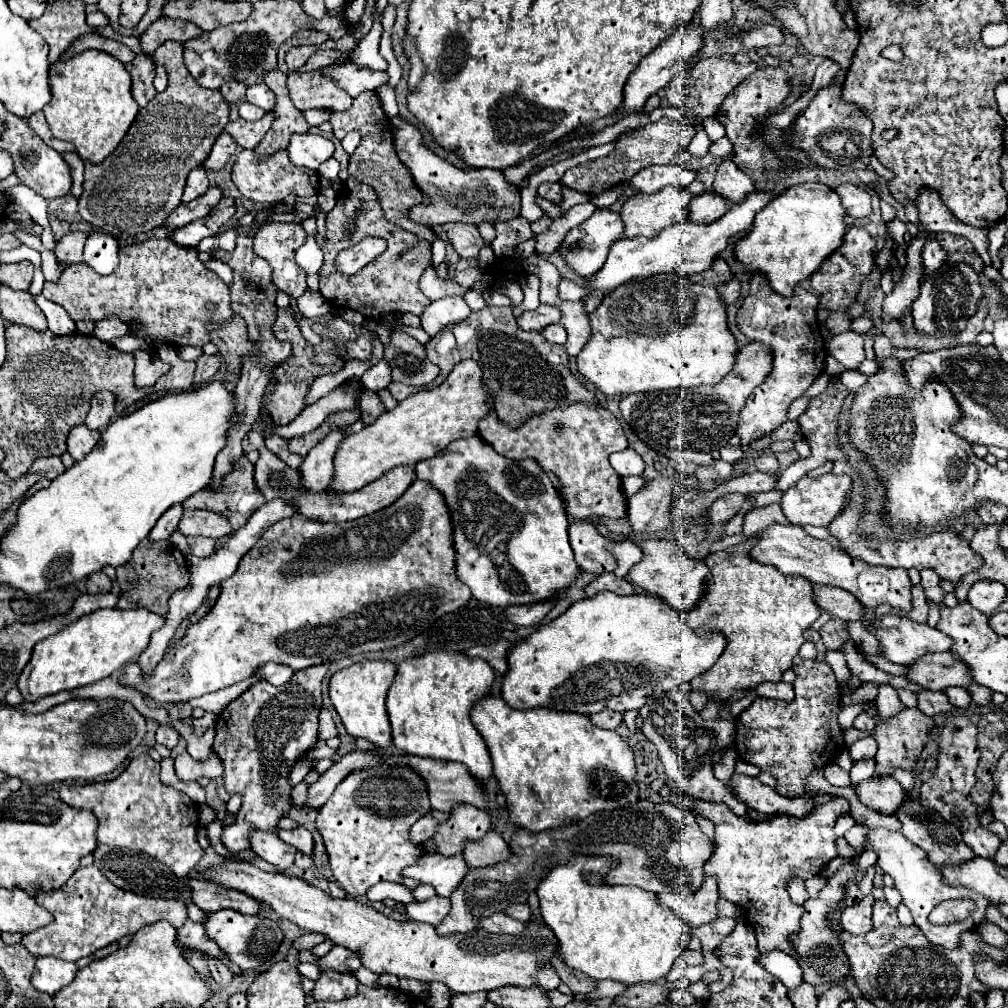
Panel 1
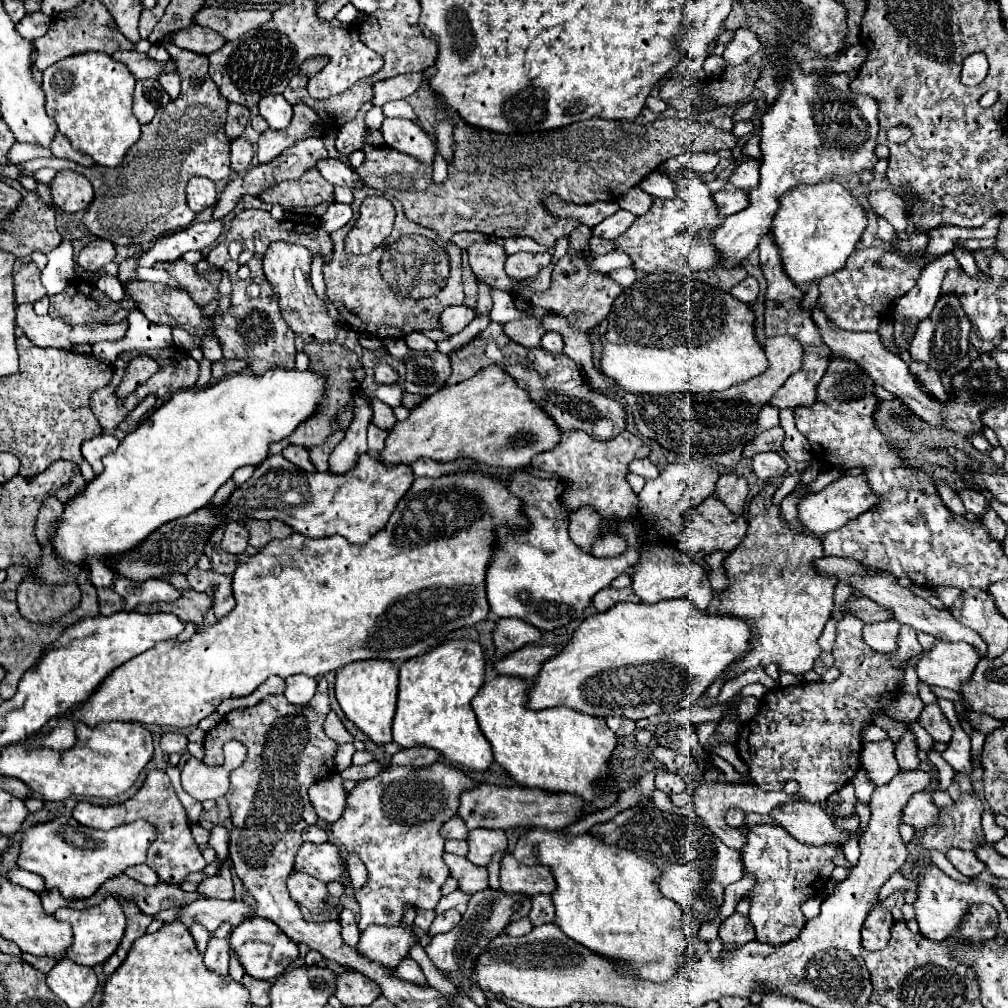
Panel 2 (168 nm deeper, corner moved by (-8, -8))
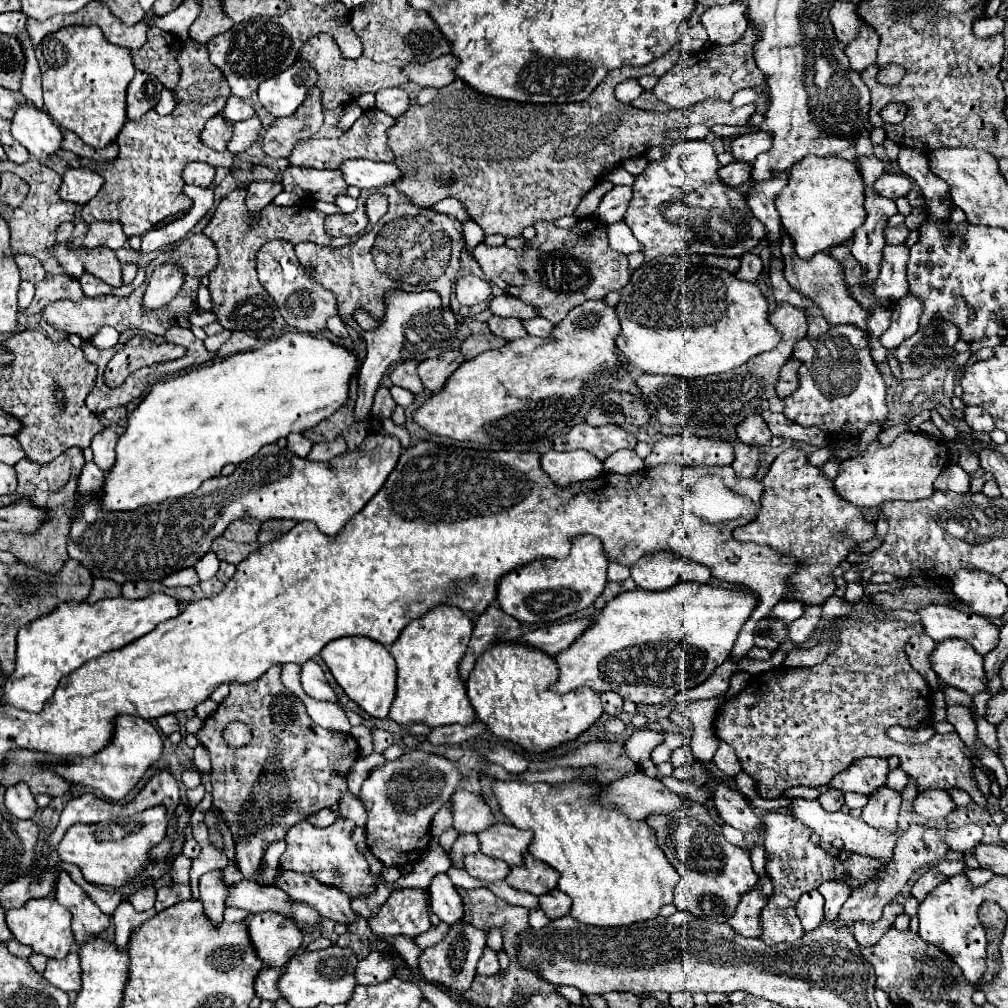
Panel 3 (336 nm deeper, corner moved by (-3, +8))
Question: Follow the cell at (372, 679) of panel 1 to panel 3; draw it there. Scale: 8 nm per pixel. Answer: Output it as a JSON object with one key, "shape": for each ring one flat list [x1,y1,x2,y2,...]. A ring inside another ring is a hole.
{"shape":[[345,636,331,640,331,644,323,648,321,658,331,670,337,684,353,702,357,702,373,718,387,718,389,706,395,696,395,660,383,644,361,636]]}

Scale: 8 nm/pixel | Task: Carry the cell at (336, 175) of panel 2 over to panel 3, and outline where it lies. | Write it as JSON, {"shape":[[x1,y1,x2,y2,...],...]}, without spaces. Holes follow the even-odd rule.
{"shape":[[347,160,341,168,347,184,359,190,375,190,381,186,391,186,403,178,395,164,371,162,371,160]]}

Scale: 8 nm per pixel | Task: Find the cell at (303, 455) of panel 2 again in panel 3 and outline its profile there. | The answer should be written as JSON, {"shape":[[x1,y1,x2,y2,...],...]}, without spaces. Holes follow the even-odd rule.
{"shape":[[291,434,287,438,287,450,293,452,295,456,299,456,299,458,305,458,309,454,311,446,313,446,313,442,307,440,303,434]]}

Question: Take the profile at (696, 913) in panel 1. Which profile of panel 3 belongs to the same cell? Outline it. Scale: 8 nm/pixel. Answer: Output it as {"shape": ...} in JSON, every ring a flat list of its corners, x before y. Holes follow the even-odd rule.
{"shape":[[753,890,749,894,745,894,733,914,733,918,727,920,727,924,749,938,759,938,759,912,763,908,763,904,767,904,767,896,763,890]]}

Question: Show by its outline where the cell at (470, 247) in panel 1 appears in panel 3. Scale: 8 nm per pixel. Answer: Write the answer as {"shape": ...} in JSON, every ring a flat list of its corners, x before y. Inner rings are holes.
{"shape":[[593,216,581,218,573,228,559,228,553,222,539,222,539,224,535,224,535,230,537,230,537,236,533,240,529,240,523,250,511,250,507,246,491,248,481,242,475,246,473,256,479,262,483,274,487,276,489,282,497,284,505,294,515,296,515,298,523,300,525,304,531,304,537,310,537,316,551,320,553,324,559,324,571,308,575,308,587,300,601,300,609,292,621,290,623,284,627,284,627,280,631,278,627,256,609,248,607,224,595,220]]}

